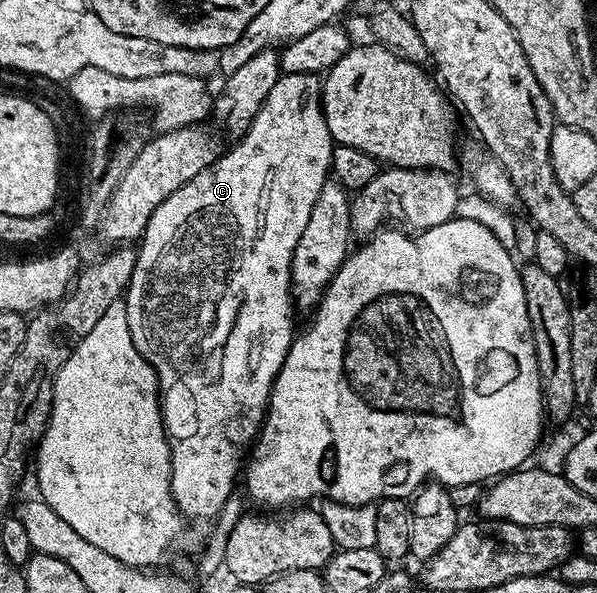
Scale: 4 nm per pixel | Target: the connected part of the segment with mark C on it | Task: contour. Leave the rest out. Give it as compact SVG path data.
M287 73L279 76L276 87L268 91L268 99L264 99L246 134L231 145L234 146L227 153L225 150L224 155L219 156L207 169L200 171L196 179L188 179L188 183L180 187L180 191L172 191L172 195L168 195L168 199L164 199L164 203L156 207L137 246L132 279L124 294L128 331L132 335L132 343L136 343L136 351L144 355L158 380L162 425L166 428L166 438L170 444L170 486L176 507L186 519L214 517L229 503L234 480L237 477L239 480L240 470L258 439L263 421L266 420L266 408L270 406L270 392L274 380L278 377L280 367L290 350L290 344L296 336L294 321L290 318L292 255L296 251L296 243L300 243L300 235L304 235L304 227L308 224L308 215L312 215L316 195L320 195L320 187L324 187L324 183L331 176L330 160L335 146L328 131L326 117L322 113L319 78L313 73Z

